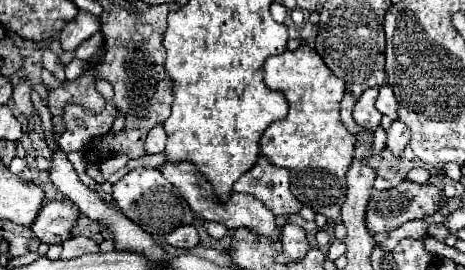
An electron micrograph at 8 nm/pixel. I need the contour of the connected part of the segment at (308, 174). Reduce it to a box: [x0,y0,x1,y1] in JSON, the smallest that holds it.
[260,46,356,240]

